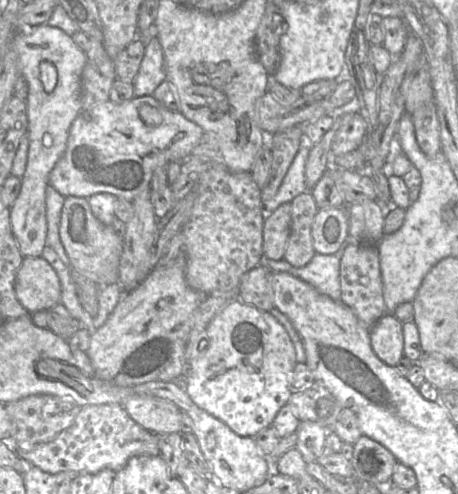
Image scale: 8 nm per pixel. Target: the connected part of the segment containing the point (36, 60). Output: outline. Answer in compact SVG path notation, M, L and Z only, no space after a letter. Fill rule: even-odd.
M47 24L22 29L15 34L11 46L18 54L20 74L28 83L29 152L20 193L10 208L10 223L21 254L24 257L39 257L46 246L49 174L66 150L71 124L82 112L81 76L88 59L71 36ZM44 60L53 63L57 69L58 81L51 93L44 90L40 80L40 63Z

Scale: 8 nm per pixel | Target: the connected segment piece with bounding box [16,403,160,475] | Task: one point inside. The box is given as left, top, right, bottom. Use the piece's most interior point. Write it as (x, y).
(102, 436)

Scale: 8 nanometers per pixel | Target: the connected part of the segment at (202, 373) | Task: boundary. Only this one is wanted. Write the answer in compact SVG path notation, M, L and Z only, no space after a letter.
M239 299L230 302L210 321L206 334L208 346L192 359L184 390L199 408L222 421L234 433L241 437L254 437L271 426L292 394L291 376L297 364L294 345L285 328L270 312Z

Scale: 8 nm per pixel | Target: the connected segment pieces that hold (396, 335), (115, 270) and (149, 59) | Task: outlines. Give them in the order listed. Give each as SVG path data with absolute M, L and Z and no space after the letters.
M385 314L370 329L371 347L386 365L396 366L404 357L403 323L394 314Z
M65 197L59 235L72 267L81 275L99 286L119 282L123 236L115 225L105 225L93 215L86 198Z
M156 36L146 46L140 69L133 81L134 98L151 96L164 80L166 80L164 54Z

